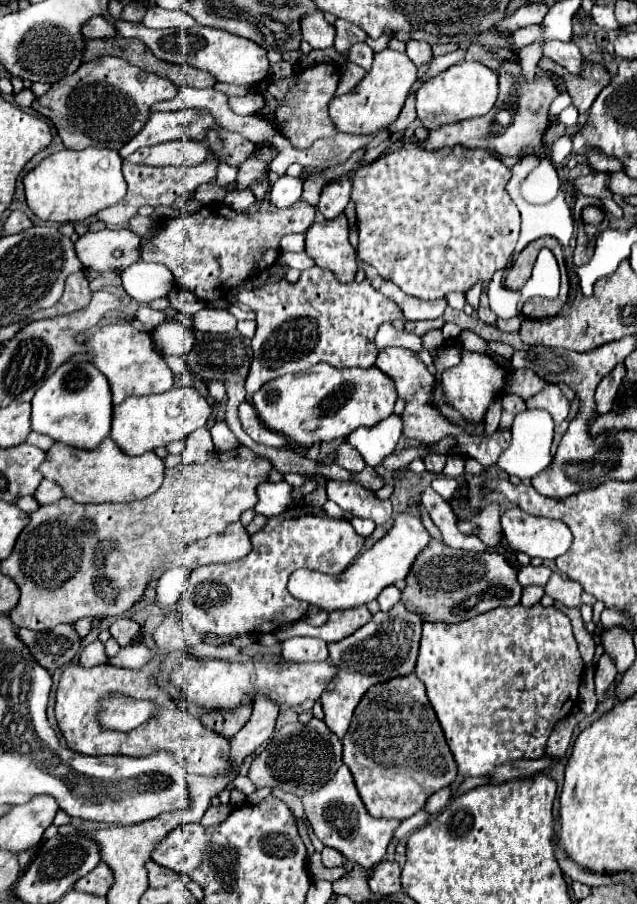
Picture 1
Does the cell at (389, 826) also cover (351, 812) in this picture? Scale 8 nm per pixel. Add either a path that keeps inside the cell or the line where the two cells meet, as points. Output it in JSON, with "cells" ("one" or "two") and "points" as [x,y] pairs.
{"cells":"one","points":[[359,831]]}

